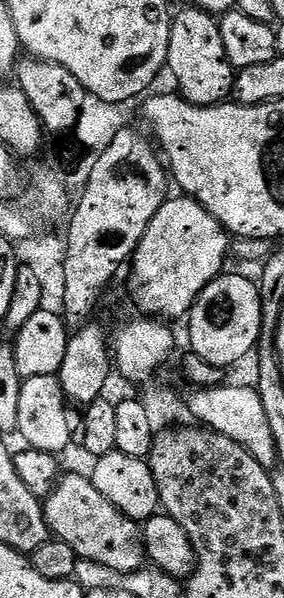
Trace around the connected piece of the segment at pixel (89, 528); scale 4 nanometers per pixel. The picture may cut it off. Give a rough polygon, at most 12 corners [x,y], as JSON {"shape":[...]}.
{"shape":[[86,475],[65,476],[43,505],[52,537],[79,559],[135,572],[140,521]]}

